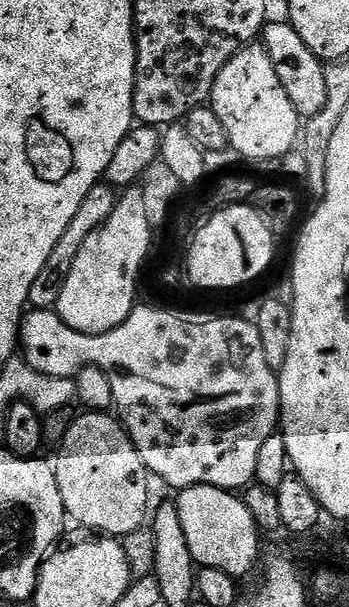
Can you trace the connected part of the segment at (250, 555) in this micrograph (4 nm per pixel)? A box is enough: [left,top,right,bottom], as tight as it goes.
[174,485,262,579]

